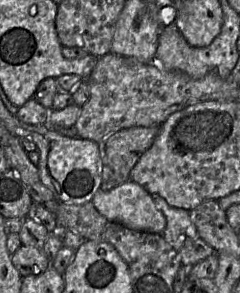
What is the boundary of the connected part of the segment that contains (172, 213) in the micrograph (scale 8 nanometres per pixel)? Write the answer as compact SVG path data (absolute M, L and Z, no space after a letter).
M153 195L154 203L166 218L166 227L162 238L176 251L185 244L199 238L195 224L191 220L190 211L170 206L164 198Z

